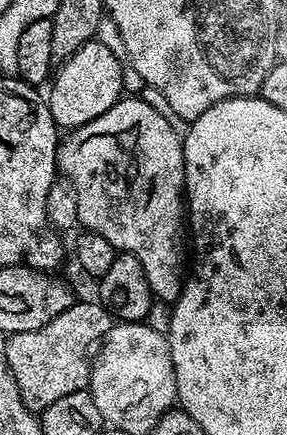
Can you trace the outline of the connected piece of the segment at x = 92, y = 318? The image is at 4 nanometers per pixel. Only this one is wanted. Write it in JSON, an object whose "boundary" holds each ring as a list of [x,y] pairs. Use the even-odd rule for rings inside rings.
{"boundary":[[[79,300],[44,325],[47,334],[43,334],[43,338],[31,333],[31,338],[35,338],[35,342],[31,342],[31,346],[35,346],[35,350],[31,350],[31,354],[35,354],[35,358],[31,358],[31,386],[47,386],[47,398],[54,400],[74,390],[87,390],[89,384],[84,382],[83,374],[90,378],[91,364],[112,325],[113,316],[106,306],[95,300]],[[39,346],[43,346],[43,350],[39,350]],[[43,378],[47,378],[47,382],[43,382]]]}

